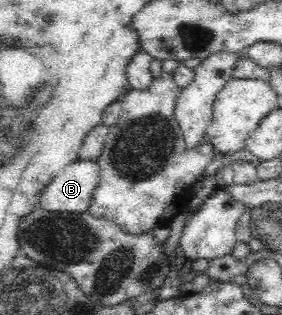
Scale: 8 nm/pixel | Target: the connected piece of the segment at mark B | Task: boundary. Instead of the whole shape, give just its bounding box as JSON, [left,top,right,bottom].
[38,159,99,212]

